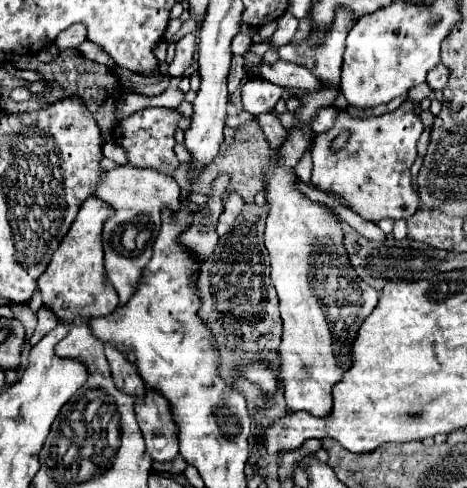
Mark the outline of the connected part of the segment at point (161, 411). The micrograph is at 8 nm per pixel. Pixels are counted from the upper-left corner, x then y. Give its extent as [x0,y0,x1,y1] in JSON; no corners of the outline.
[134,393,178,463]

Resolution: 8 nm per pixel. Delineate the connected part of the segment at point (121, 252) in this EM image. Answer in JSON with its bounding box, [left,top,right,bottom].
[94,165,180,305]

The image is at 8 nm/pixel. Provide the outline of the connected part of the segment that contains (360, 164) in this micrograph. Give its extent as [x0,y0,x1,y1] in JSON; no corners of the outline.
[310,101,424,223]

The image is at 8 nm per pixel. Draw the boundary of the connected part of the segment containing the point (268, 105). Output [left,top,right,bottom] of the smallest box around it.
[242,79,282,115]

